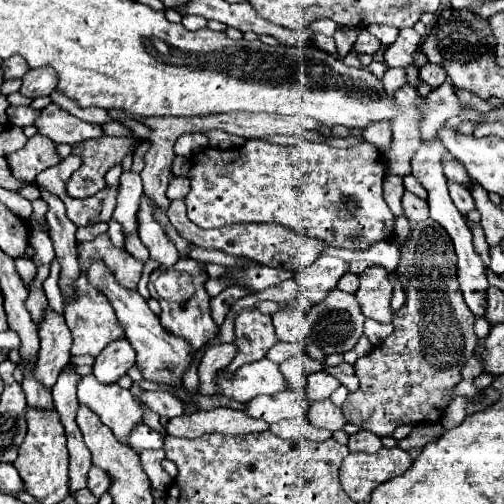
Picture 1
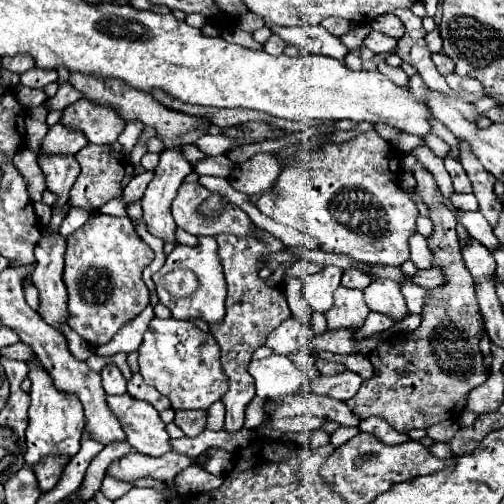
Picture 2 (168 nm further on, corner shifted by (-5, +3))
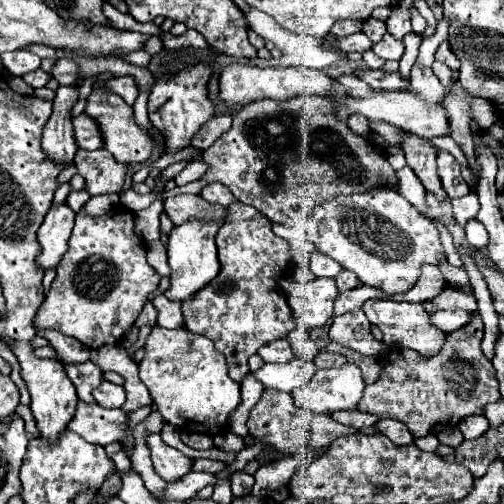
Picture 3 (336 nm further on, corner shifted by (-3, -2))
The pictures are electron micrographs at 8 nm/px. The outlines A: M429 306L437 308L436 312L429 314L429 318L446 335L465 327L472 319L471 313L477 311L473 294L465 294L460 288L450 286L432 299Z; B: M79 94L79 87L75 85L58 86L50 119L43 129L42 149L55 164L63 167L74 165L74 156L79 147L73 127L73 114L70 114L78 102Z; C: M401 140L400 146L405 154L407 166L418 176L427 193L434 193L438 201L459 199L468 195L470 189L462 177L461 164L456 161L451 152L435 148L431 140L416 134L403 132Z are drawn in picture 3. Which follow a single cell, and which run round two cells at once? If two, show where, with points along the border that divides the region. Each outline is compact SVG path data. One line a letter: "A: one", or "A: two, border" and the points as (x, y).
A: two, border (437, 310), (459, 307), (471, 312)
B: one
C: two, border (437, 149), (434, 162), (439, 182), (448, 199)

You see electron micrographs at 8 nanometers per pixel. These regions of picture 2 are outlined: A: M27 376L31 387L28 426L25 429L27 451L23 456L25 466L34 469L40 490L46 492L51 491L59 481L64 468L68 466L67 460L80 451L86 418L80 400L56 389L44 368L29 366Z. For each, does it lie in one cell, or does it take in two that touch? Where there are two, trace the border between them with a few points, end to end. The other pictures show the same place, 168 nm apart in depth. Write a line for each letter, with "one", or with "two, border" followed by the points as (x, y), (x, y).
A: two, border (66, 460), (60, 457), (45, 457), (33, 468)

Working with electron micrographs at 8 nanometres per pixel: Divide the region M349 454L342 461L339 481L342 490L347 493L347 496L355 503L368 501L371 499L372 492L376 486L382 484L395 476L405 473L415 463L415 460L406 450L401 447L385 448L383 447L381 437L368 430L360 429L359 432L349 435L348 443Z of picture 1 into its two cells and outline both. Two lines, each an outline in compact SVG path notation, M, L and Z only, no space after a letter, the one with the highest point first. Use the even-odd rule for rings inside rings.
M360 429L352 436L349 435L346 446L352 452L361 451L367 454L376 454L383 448L381 437L365 429Z
M383 447L376 454L349 451L342 461L339 481L353 502L364 502L371 499L376 486L405 473L413 463L401 447Z

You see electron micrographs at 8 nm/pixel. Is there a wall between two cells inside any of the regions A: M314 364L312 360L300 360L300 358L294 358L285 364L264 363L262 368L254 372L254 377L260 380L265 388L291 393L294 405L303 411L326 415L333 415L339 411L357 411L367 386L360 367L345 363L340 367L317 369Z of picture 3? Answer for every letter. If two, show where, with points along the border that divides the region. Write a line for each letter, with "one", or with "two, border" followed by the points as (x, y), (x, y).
A: two, border (316, 368), (307, 382), (296, 387), (291, 393)

